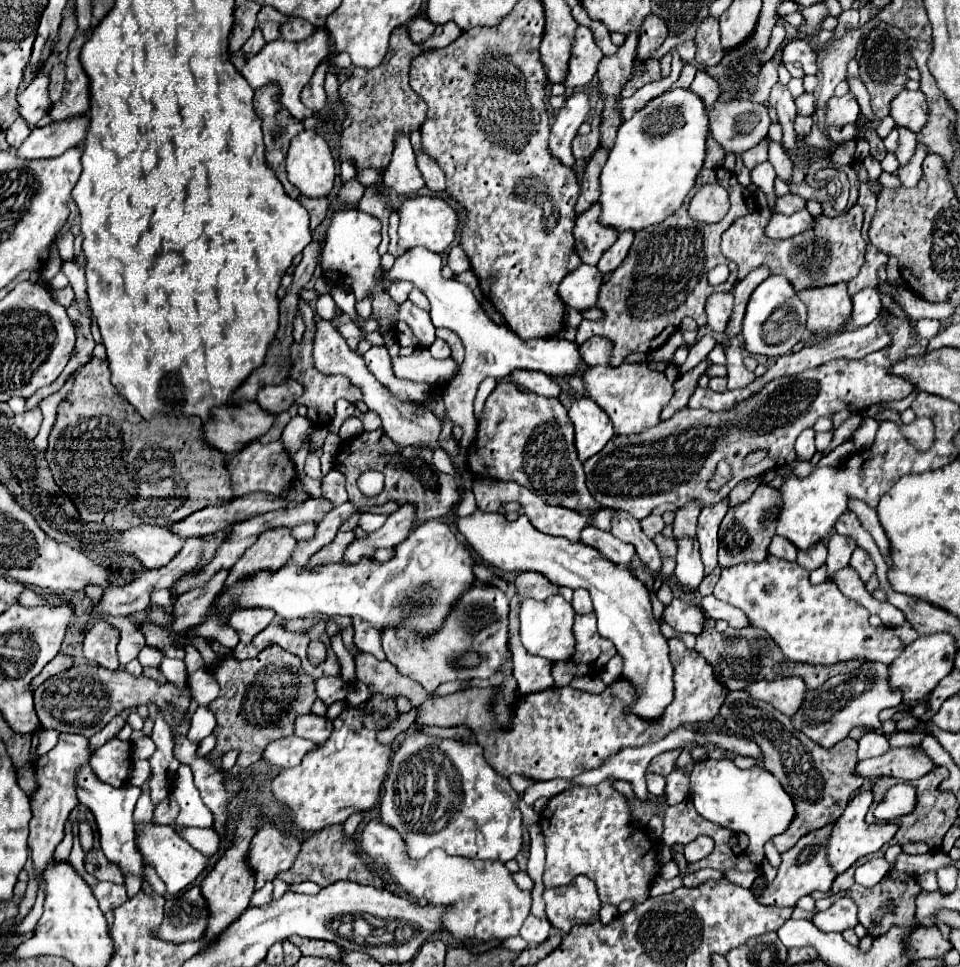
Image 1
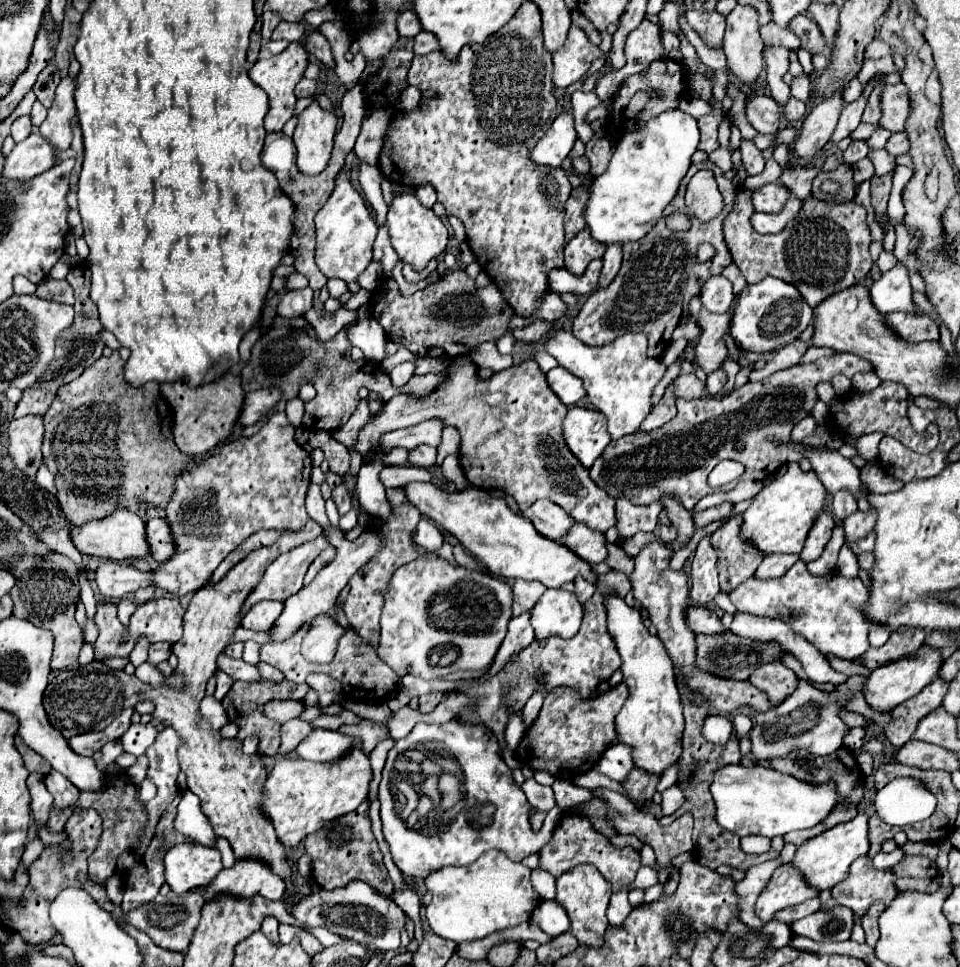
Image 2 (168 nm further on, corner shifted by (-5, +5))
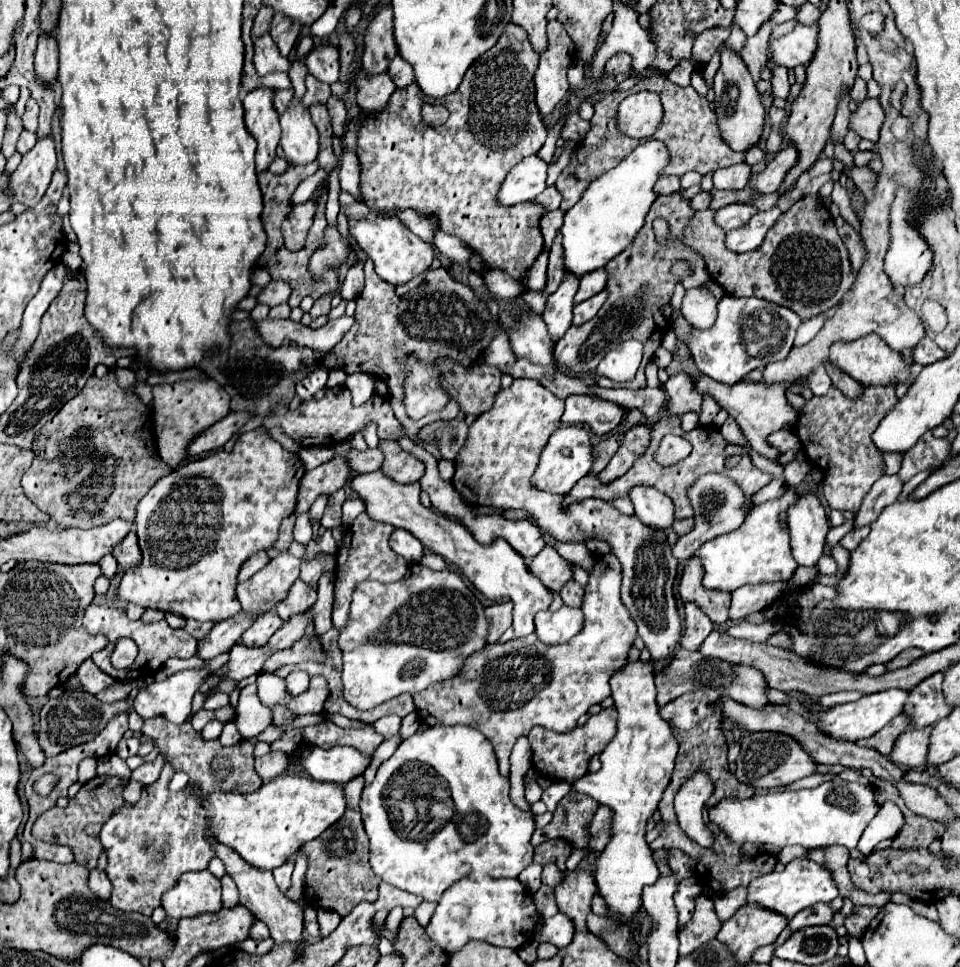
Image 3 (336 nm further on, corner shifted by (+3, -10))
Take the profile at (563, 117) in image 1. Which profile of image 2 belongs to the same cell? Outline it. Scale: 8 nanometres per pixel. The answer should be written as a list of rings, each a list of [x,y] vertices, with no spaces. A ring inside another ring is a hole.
[[[569,109],[553,121],[553,125],[545,133],[545,137],[535,145],[535,151],[531,151],[531,159],[537,165],[559,167],[561,161],[573,149],[575,141],[577,141],[575,119],[573,119],[573,109]]]

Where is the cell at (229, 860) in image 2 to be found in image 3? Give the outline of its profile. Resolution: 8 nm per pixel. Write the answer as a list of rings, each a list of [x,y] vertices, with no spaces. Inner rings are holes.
[[[225,876],[225,878],[221,880],[221,884],[223,884],[223,906],[225,906],[225,908],[235,908],[235,906],[239,906],[239,892],[237,892],[235,882],[233,882],[229,876]]]

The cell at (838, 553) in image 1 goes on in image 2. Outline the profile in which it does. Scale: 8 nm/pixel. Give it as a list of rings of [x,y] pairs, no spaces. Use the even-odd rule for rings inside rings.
[[[873,509],[871,513],[857,511],[857,513],[853,513],[851,517],[847,517],[847,519],[843,521],[845,545],[851,547],[853,543],[857,543],[857,541],[861,541],[863,537],[867,537],[869,533],[873,533],[873,529],[875,529],[875,519],[877,519],[875,509]]]

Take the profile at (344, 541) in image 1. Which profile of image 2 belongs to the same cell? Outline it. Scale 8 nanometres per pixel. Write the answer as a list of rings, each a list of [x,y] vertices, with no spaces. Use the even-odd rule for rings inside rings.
[[[329,545],[327,549],[323,549],[323,553],[321,553],[313,563],[311,563],[311,567],[309,567],[307,575],[305,575],[305,585],[309,585],[309,583],[315,579],[317,571],[319,571],[319,569],[323,569],[327,563],[331,563],[331,561],[335,559],[335,555],[337,555],[337,551],[335,551],[335,547],[333,547],[333,545]]]

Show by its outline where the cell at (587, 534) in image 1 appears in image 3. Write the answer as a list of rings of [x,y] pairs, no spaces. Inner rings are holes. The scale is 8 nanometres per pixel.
[[[545,546],[535,558],[527,560],[527,568],[543,582],[543,586],[551,592],[559,592],[567,580],[573,578],[571,566],[565,558],[561,558],[555,548]]]

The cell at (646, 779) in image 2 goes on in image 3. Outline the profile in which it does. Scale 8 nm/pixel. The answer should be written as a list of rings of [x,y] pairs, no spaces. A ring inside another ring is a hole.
[[[599,806],[599,810],[595,812],[591,824],[589,824],[589,852],[597,854],[605,848],[607,840],[609,840],[609,826],[611,826],[611,816],[613,812],[607,806]]]

